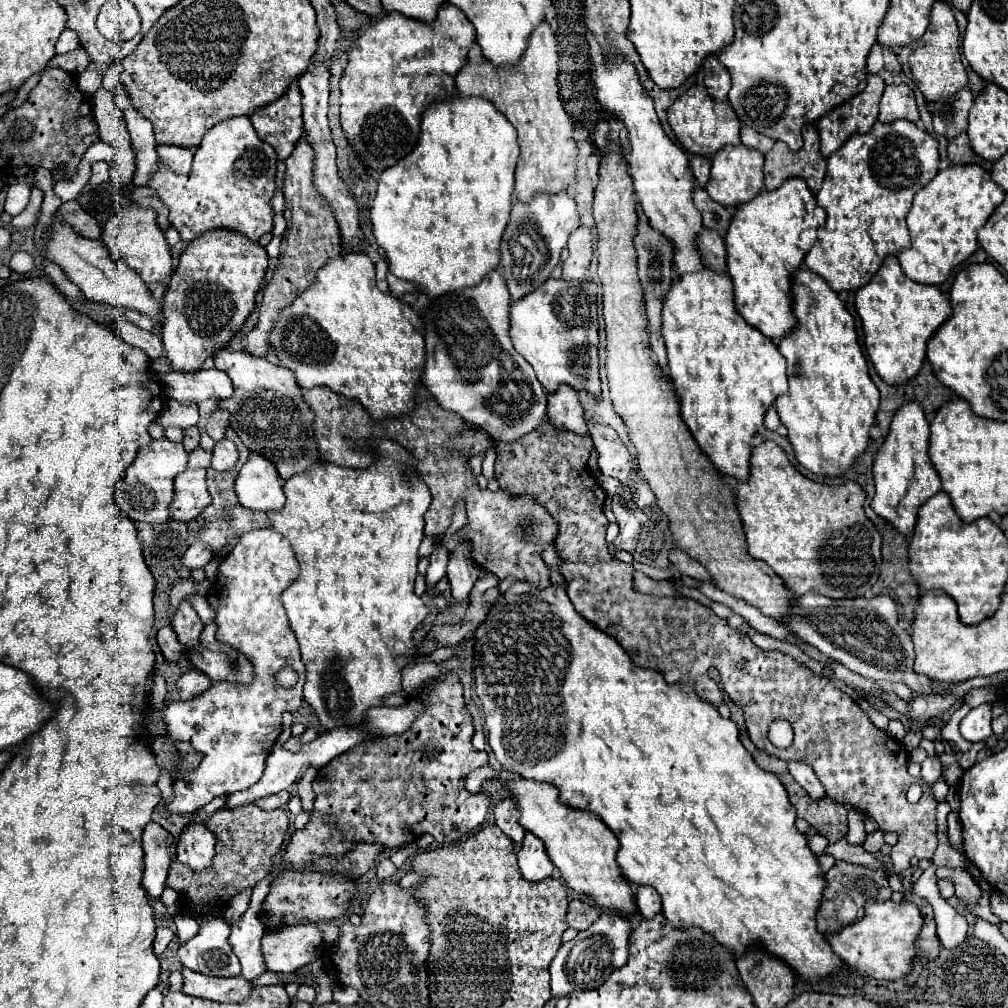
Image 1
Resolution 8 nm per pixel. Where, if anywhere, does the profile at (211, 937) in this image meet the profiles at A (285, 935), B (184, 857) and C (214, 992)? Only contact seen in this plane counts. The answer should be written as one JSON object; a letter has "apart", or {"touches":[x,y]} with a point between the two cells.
{"A":"apart","B":"apart","C":{"touches":[209,975]}}

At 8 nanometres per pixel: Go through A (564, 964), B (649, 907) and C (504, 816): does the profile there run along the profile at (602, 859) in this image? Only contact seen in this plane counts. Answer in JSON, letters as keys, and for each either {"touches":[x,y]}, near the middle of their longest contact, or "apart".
{"A":{"touches":[621,913]},"B":{"touches":[634,903]},"C":{"touches":[517,814]}}

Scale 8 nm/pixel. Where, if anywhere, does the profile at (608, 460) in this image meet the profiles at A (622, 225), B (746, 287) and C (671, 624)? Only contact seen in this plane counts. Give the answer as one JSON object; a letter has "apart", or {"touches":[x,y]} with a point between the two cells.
{"A":{"touches":[636,466]},"B":"apart","C":{"touches":[591,441]}}

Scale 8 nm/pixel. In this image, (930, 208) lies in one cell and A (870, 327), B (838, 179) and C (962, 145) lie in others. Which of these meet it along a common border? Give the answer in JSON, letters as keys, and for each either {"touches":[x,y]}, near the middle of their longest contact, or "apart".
{"A":{"touches":[910,277]},"B":{"touches":[909,211]},"C":{"touches":[970,164]}}

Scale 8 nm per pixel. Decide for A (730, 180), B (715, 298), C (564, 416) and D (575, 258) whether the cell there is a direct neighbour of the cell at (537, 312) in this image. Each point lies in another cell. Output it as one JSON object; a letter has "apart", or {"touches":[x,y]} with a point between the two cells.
{"A":"apart","B":"apart","C":{"touches":[564,384]},"D":{"touches":[572,280]}}

